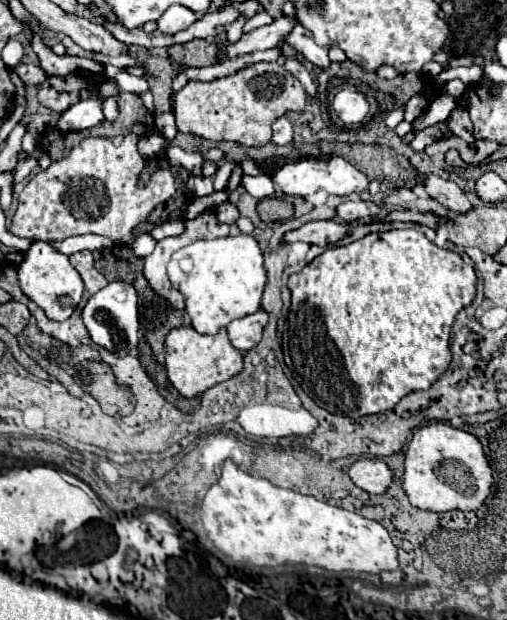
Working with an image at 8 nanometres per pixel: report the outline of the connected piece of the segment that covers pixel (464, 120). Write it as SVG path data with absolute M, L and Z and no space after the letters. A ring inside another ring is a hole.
M456 107L450 117L446 119L446 123L450 125L450 131L458 137L462 137L464 141L468 141L470 145L474 143L474 135L472 135L472 121L468 117L468 113L462 107Z

